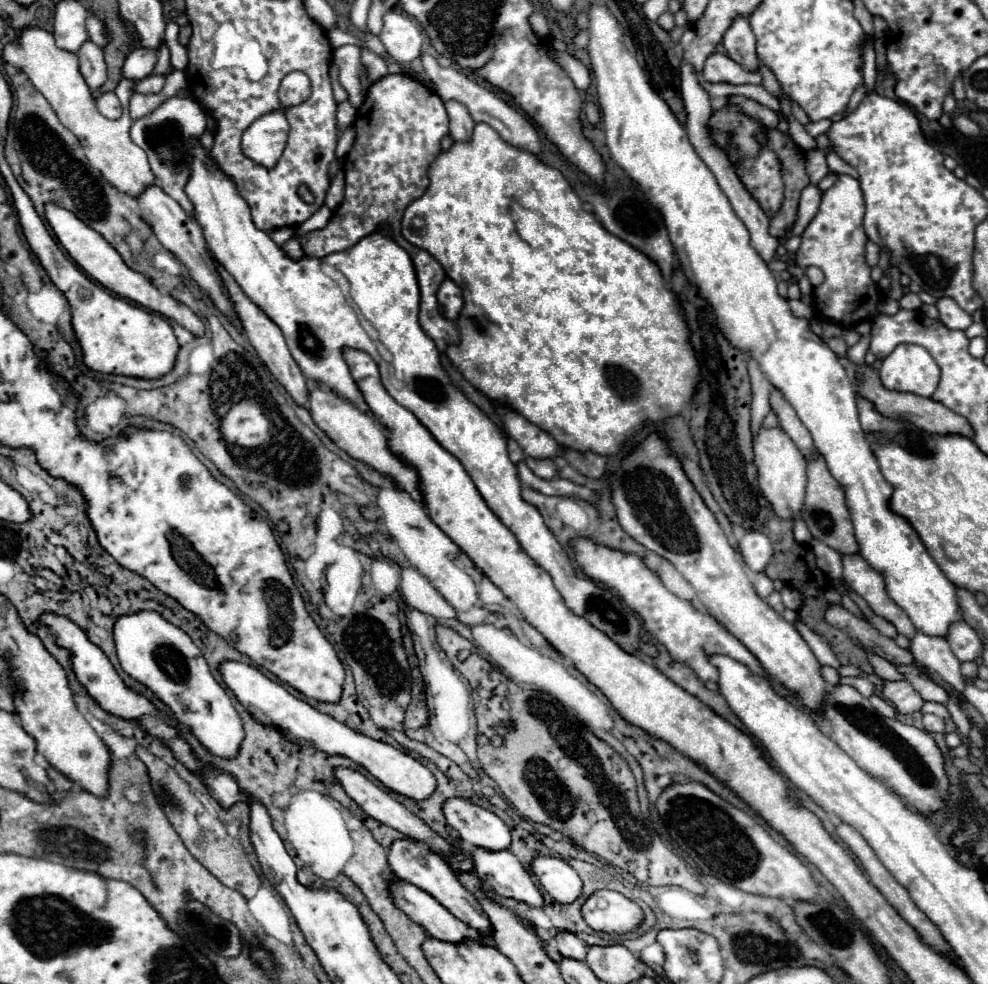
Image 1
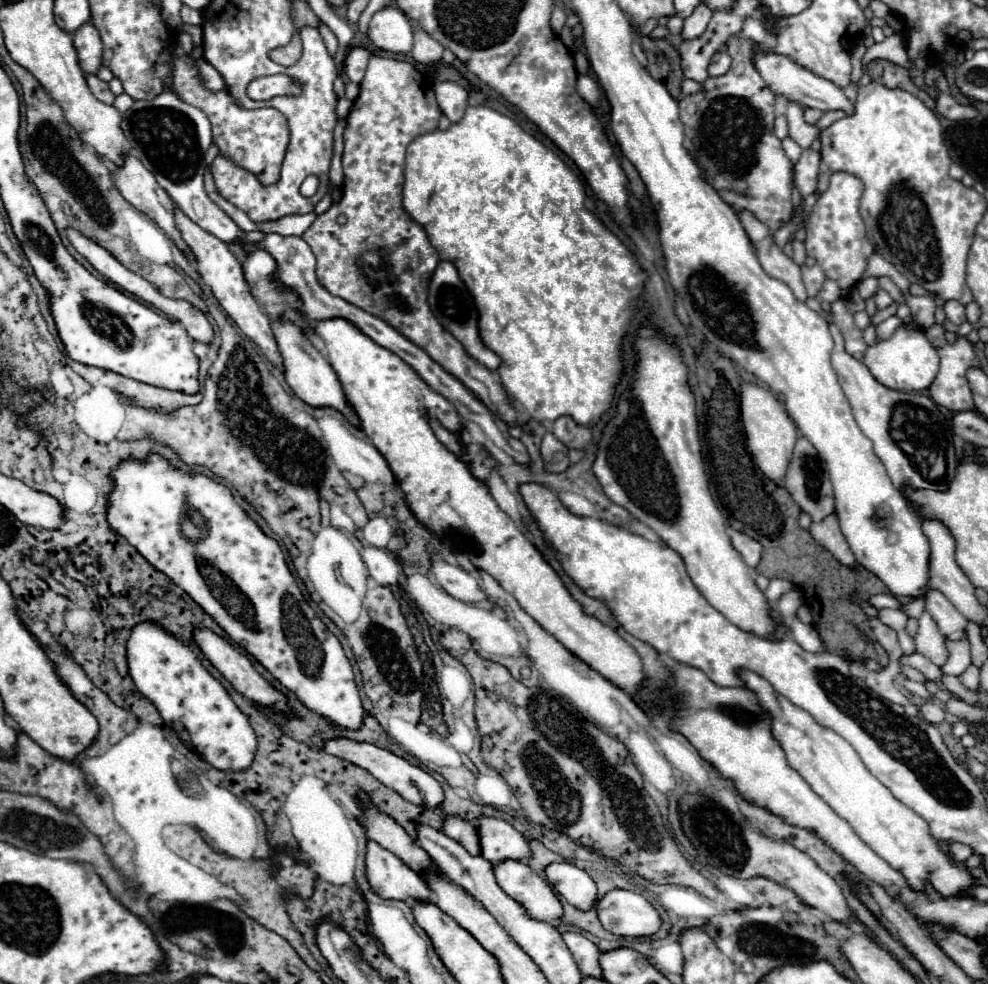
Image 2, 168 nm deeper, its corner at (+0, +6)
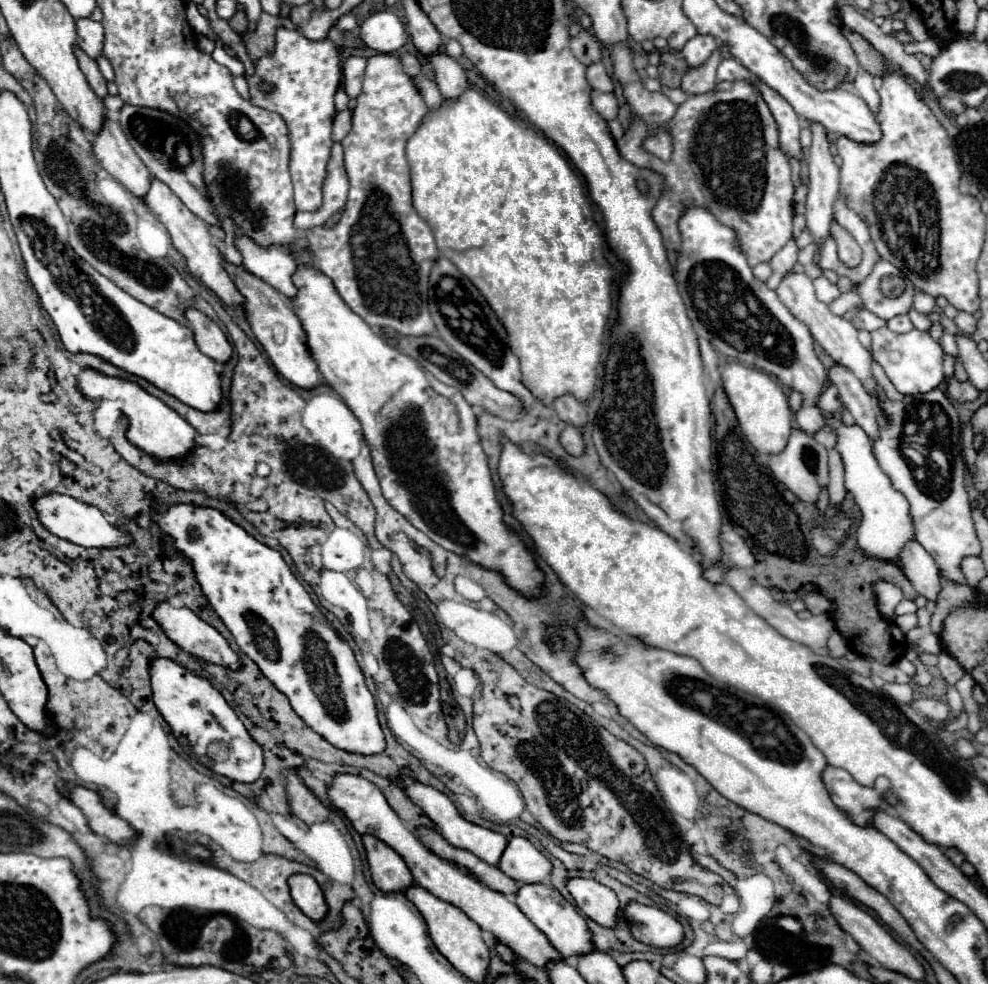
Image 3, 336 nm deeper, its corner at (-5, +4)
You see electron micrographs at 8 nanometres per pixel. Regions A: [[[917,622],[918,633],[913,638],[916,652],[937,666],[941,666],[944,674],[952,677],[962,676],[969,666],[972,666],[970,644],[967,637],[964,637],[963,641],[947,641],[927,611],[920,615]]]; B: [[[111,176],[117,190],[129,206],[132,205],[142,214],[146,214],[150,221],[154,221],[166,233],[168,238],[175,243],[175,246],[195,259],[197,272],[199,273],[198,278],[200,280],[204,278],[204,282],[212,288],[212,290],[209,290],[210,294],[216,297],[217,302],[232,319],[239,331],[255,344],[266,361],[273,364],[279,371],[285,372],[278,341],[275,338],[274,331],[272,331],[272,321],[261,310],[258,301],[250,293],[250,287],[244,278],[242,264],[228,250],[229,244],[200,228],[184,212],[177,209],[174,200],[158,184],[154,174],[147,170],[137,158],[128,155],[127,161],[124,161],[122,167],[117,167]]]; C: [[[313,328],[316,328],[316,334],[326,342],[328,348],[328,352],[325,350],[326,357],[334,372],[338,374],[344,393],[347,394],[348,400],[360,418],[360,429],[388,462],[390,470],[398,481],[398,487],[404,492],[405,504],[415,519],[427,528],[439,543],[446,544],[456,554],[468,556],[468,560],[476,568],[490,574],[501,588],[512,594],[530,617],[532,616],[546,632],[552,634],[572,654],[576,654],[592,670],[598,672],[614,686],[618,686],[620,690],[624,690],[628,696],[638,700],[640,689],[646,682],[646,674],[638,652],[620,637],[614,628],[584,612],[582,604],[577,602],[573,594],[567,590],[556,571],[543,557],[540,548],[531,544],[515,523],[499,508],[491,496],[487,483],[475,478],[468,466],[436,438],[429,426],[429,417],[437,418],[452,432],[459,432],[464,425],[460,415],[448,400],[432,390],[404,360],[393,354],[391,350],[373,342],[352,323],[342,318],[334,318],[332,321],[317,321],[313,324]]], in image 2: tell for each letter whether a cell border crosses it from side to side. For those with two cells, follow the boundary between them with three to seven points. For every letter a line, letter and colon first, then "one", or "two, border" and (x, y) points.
A: two, border (946, 640), (945, 644), (949, 653), (943, 666)
B: two, border (177, 209), (174, 212), (174, 222), (183, 241), (190, 249), (191, 255)
C: one

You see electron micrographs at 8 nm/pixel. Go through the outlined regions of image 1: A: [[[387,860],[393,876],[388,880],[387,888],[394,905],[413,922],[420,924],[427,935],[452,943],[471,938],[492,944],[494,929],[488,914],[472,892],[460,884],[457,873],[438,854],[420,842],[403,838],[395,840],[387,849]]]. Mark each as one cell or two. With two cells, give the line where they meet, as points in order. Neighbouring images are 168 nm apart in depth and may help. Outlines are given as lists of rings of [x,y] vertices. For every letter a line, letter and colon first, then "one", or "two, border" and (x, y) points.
A: two, border (392, 877), (409, 881), (427, 891), (451, 913), (473, 927), (485, 942)

